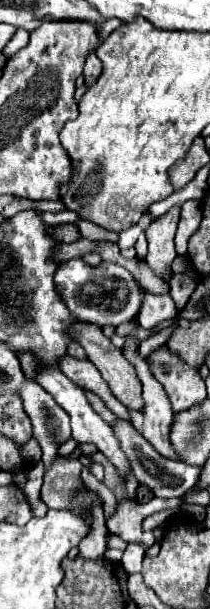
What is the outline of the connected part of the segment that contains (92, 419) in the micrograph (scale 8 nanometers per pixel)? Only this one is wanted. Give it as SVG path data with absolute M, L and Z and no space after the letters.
M44 370L38 380L36 380L48 394L54 396L54 400L58 400L58 404L62 404L62 408L70 414L70 420L72 420L72 438L76 442L92 442L94 446L98 446L100 452L106 454L106 458L118 468L120 476L124 478L126 472L130 470L130 462L126 460L126 456L122 454L120 450L120 444L116 440L116 436L112 434L112 428L92 410L92 406L88 404L86 396L84 396L84 390L80 386L76 386L72 380L68 380L60 370Z

